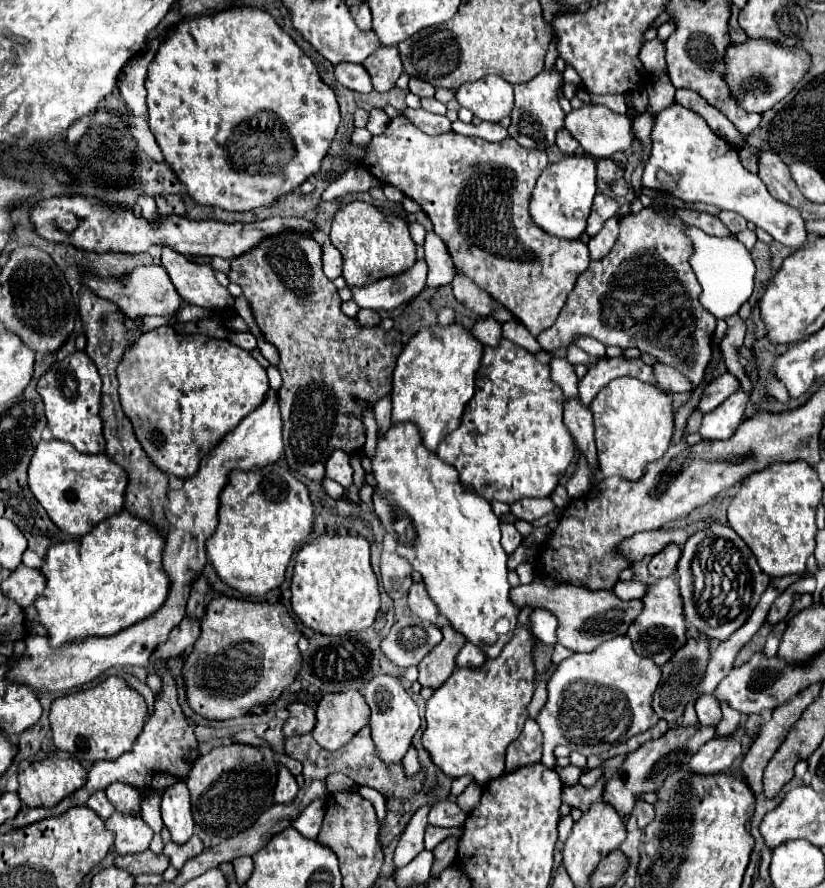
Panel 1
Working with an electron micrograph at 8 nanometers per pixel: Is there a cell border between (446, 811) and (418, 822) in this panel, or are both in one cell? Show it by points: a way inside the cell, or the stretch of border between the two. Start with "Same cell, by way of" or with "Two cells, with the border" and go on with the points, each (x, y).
Two cells, with the border (428, 825), (428, 813), (431, 811), (431, 808), (433, 806), (436, 806), (438, 803), (441, 803), (442, 801), (446, 801)

